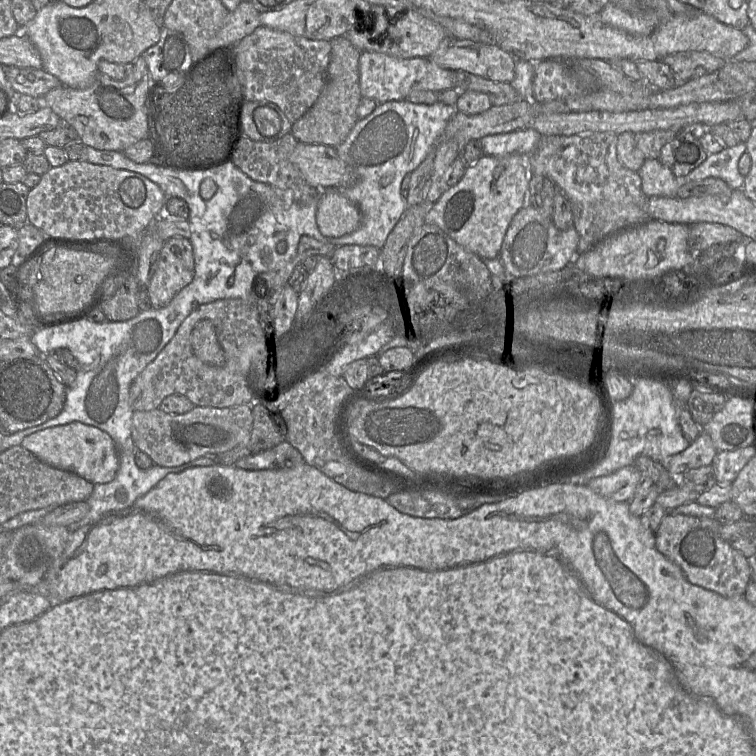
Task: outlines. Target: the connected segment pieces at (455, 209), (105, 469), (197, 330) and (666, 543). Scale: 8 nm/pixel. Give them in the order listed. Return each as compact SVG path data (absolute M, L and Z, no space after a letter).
M529 154L483 155L476 163L467 165L462 179L434 202L425 223L438 226L481 259L498 258L513 217L528 202L531 176Z
M81 422L54 426L26 436L21 446L40 461L62 470L73 472L95 484L114 480L119 468L117 448L105 431Z
M208 320L199 321L191 333L193 353L202 362L210 366L222 366L225 361L214 326Z
M666 514L655 531L655 546L666 558L679 566L690 583L727 598L742 596L751 576L751 560L721 537L721 526L722 524L714 518Z

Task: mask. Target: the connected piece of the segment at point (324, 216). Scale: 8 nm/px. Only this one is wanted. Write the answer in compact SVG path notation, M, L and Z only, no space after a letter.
M325 188L317 201L316 223L326 237L342 237L354 232L361 224L359 208L337 188Z

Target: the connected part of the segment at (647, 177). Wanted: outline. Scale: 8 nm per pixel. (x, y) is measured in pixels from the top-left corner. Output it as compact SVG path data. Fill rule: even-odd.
M646 159L638 174L642 191L647 197L676 197L681 181L659 159Z

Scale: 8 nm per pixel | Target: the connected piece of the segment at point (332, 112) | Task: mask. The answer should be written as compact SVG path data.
M336 37L330 41L330 63L325 87L313 106L300 119L292 123L291 133L298 142L337 147L346 139L358 121L357 107L362 98L359 74L361 52L345 37Z

